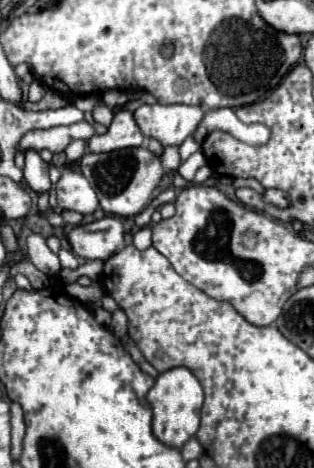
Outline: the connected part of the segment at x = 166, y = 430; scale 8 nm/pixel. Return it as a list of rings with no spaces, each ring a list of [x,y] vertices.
[[[178,366],[168,372],[162,372],[156,378],[152,390],[148,392],[148,402],[154,414],[152,432],[162,444],[172,446],[172,448],[182,448],[184,442],[188,442],[196,434],[200,426],[200,408],[204,402],[204,392],[202,392],[200,382],[188,368]]]

